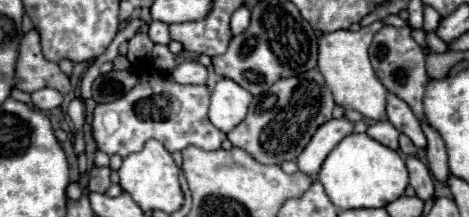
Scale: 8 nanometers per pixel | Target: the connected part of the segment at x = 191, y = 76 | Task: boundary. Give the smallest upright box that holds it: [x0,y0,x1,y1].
[172,61,206,85]

